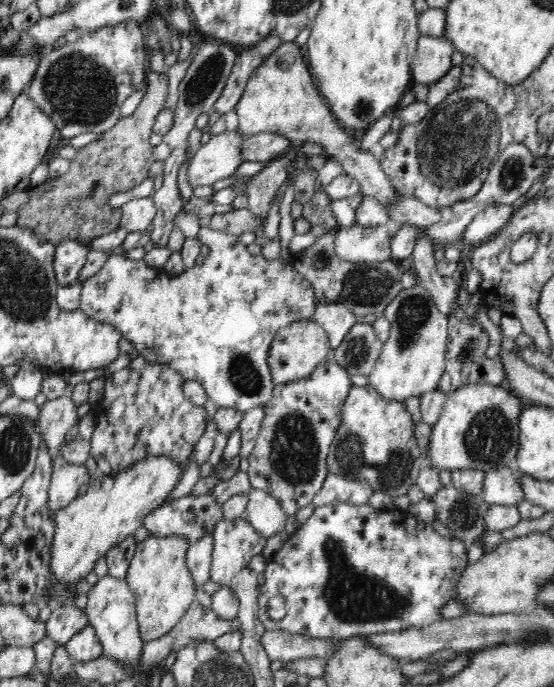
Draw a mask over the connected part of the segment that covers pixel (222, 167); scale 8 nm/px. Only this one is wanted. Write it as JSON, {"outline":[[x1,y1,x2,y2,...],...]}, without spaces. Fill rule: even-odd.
{"outline":[[238,128,235,130,225,130,224,132,212,135,210,140,201,145,194,158,188,166,188,184,194,189,199,186,213,186,215,182,230,178,236,169,243,164,241,144,244,134]]}

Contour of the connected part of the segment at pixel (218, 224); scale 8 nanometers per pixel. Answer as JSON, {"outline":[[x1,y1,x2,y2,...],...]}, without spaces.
{"outline":[[247,208,226,212,226,214,216,214,211,221,211,228,226,234,238,237,246,232,258,231,264,228,264,222,258,217,254,217]]}

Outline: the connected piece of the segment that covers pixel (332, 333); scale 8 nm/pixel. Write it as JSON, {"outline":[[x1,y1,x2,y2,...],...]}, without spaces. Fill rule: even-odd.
{"outline":[[339,303,318,305,311,318,326,331,332,349,341,346,350,328,358,320,356,315]]}

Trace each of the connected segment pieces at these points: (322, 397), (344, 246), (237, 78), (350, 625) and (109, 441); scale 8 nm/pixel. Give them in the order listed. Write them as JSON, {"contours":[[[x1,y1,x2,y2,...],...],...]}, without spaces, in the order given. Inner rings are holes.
{"contours":[[[335,360,321,362,307,377,274,385,272,398,263,406,265,415,254,450,246,459,251,488,270,493,287,515,311,504,330,473,328,452,336,439,344,402,352,388,351,374]],[[355,225,336,229,335,253,352,263,375,263,393,260,391,241,395,226,380,227]],[[272,31,272,34,260,42,253,44,253,47,250,47,249,50,243,50,240,54,237,54,234,66,232,66,226,84,222,89,222,94,218,97,218,100,213,104,209,112,217,111,221,116,234,110,252,72,282,43,283,40]],[[335,502,329,505,315,507,312,516,300,524,295,530,290,532,289,537,283,545,268,559,264,573,264,584,259,586,258,596,258,618,267,630,279,631,285,633,300,635,306,638,330,638,330,639,348,639,356,636,366,636,372,634,395,633,396,631,412,629,416,627,429,627,434,622,441,620,440,608,452,600,456,594,456,584,461,578,462,571,467,566,467,548,460,537,450,538,440,535,431,525,423,521,418,521,413,515,407,515,402,520,396,520,394,512,388,512,386,509,373,508,369,503,353,505,352,503],[274,596,282,596,286,602,286,616,280,620,274,621,268,616,266,606,268,600]],[[142,355,132,358,126,368,107,374,102,397,102,411,98,415,91,439,91,455,100,474,113,475,134,465,136,461,151,456,164,455,182,463,188,459,197,441,204,434,206,409,195,405,183,393,184,378,168,365,151,363]]]}

